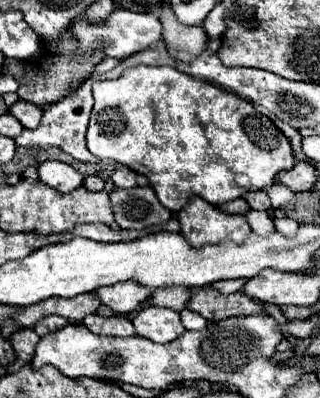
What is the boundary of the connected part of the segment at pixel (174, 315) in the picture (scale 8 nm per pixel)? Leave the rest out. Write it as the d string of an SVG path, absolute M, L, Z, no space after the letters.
M156 306L142 308L138 316L132 320L132 324L138 336L144 336L160 344L172 342L184 332L184 326L180 324L180 314L170 308L156 308Z

